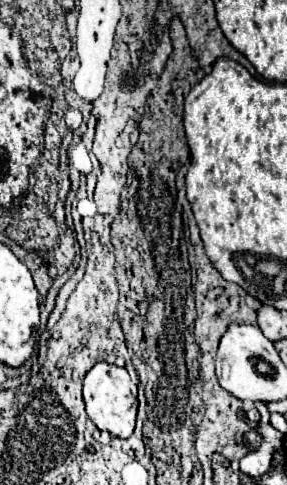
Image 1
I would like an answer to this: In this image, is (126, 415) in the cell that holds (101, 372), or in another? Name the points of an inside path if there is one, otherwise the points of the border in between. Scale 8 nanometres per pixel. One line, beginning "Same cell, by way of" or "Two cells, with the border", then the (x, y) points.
Same cell, by way of (118, 394)

